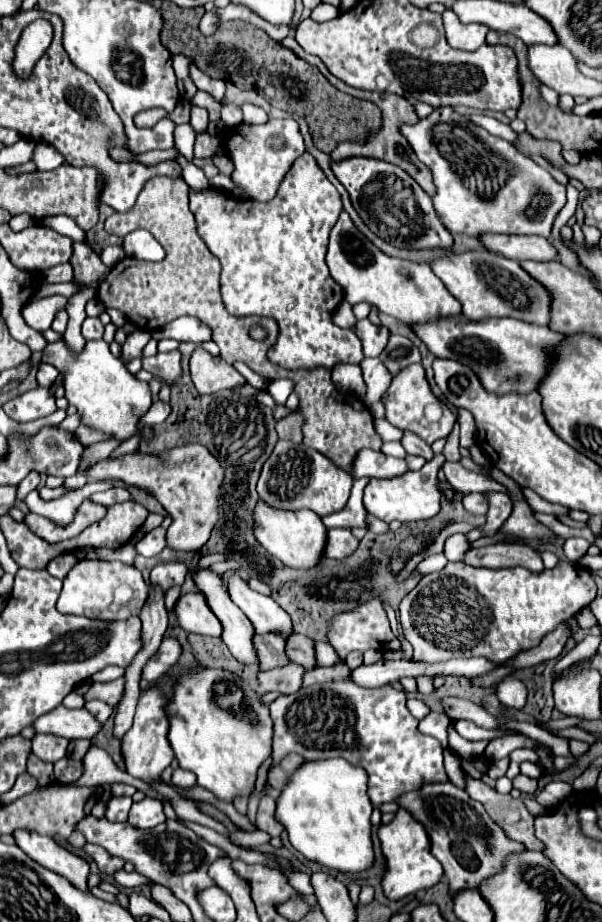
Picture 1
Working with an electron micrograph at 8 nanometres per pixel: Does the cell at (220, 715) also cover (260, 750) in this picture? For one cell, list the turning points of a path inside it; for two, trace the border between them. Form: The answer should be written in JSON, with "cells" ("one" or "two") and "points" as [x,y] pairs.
{"cells":"one","points":[[239,732]]}

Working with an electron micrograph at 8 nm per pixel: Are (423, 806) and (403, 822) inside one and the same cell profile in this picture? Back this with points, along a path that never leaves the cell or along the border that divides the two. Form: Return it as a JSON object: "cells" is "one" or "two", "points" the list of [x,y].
{"cells":"two","points":[[400,808],[410,810],[410,813],[413,813],[415,818],[418,818],[418,821],[421,821],[426,826],[426,831],[428,831],[430,837]]}

